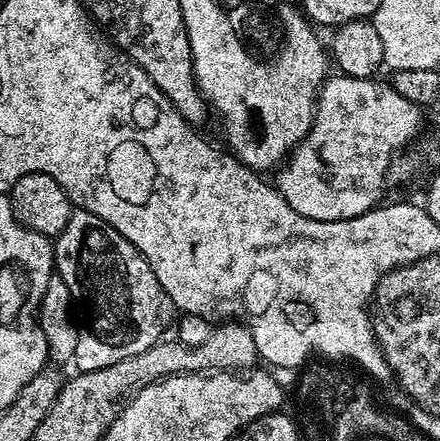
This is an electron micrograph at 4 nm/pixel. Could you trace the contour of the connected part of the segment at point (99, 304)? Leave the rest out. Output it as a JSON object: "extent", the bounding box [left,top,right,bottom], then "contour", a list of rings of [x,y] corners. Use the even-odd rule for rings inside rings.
{"extent":[52,209,164,371],"contour":[[[75,209],[70,215],[70,219],[64,224],[64,230],[60,232],[57,238],[52,242],[54,248],[54,270],[57,277],[64,280],[64,284],[68,284],[68,292],[70,293],[71,303],[76,304],[86,314],[78,314],[76,325],[78,327],[78,343],[76,344],[76,352],[72,359],[73,365],[78,365],[79,371],[83,370],[99,370],[100,368],[108,368],[108,364],[120,364],[120,360],[128,360],[128,356],[136,356],[136,352],[144,352],[144,348],[152,348],[152,344],[156,344],[163,337],[162,334],[162,302],[164,306],[164,295],[162,286],[156,280],[156,272],[152,272],[152,268],[148,264],[148,260],[136,249],[132,244],[128,244],[128,240],[124,240],[124,236],[120,236],[120,232],[116,232],[116,228],[112,228],[112,224],[108,224],[104,220],[100,220],[100,216],[92,216],[92,212],[87,210]]]}

